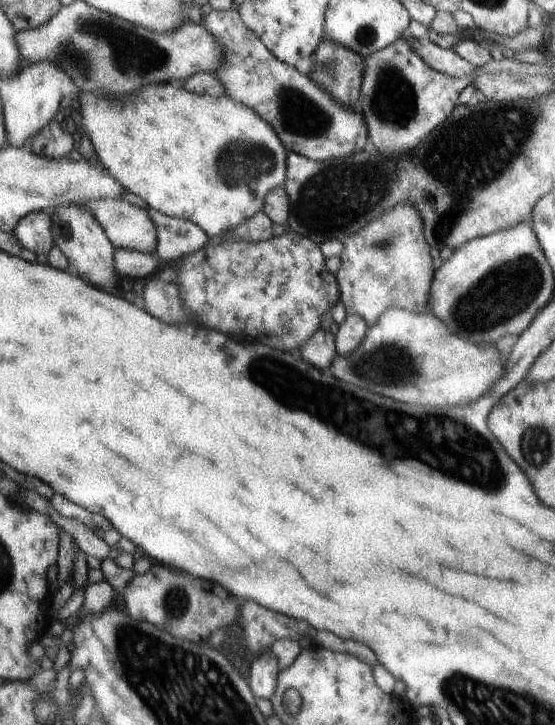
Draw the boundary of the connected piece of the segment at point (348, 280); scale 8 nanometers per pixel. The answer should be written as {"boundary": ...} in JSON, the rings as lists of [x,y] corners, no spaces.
{"boundary":[[[396,204],[396,208],[380,214],[378,220],[372,220],[355,234],[347,235],[342,244],[342,265],[335,276],[339,287],[339,300],[345,307],[346,315],[360,316],[372,328],[388,309],[400,308],[419,314],[428,311],[430,286],[434,282],[435,269],[430,255],[430,244],[424,237],[424,222],[412,204]]]}

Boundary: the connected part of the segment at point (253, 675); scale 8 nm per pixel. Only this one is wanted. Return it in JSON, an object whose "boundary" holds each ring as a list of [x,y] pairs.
{"boundary":[[[271,650],[262,652],[250,666],[250,678],[246,680],[254,697],[271,701],[274,692],[279,670],[276,658]]]}

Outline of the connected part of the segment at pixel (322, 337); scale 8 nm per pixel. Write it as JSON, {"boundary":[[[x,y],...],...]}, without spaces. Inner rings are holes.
{"boundary":[[[318,328],[308,342],[304,342],[298,352],[303,360],[318,370],[328,372],[332,360],[338,356],[334,345],[334,333]]]}

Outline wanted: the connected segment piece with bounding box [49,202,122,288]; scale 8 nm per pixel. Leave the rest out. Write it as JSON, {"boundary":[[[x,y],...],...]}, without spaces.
{"boundary":[[[68,202],[56,210],[50,210],[49,213],[54,244],[64,254],[68,263],[76,268],[80,278],[88,277],[90,284],[94,284],[98,288],[121,284],[122,277],[118,276],[118,272],[114,268],[115,249],[108,241],[102,226],[96,222],[94,214],[90,214],[88,208],[84,208],[82,203]]]}

